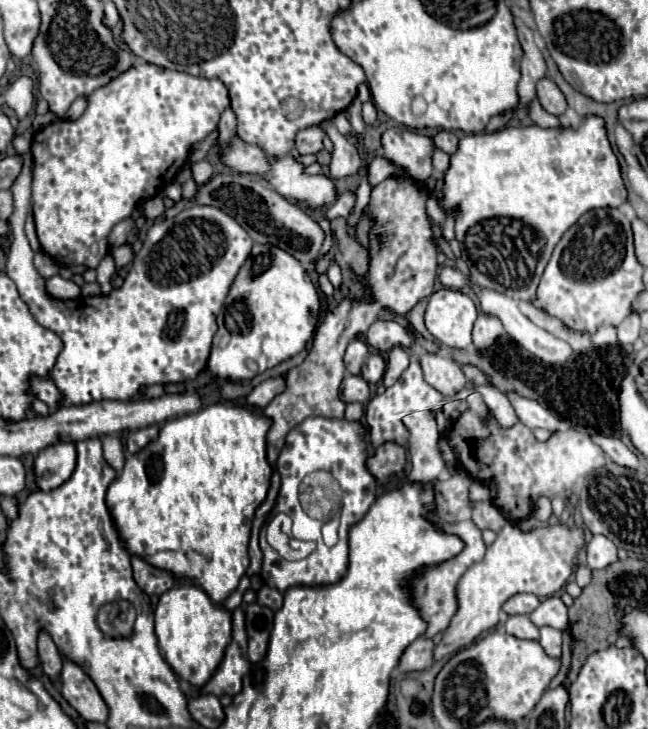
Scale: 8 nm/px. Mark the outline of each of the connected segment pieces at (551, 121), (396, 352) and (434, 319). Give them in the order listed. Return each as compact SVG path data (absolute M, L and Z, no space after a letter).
M533 100L533 102L529 104L529 118L531 118L537 126L547 126L547 128L551 128L551 126L561 126L559 118L553 116L553 114L549 114L549 112L545 112L537 100Z
M395 346L389 352L389 358L387 358L387 370L385 370L385 376L383 376L383 384L385 386L393 386L407 366L409 366L407 350L401 348L401 346Z
M443 290L431 294L425 326L441 342L453 348L471 346L471 328L477 318L475 302L461 290Z

